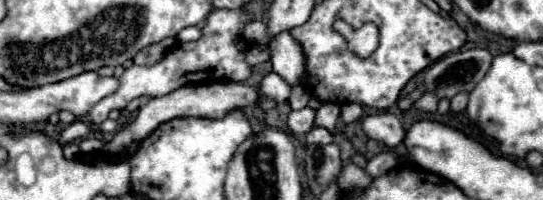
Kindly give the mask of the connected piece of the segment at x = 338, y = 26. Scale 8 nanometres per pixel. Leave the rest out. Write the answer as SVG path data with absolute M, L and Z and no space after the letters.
M335 20L335 30L345 38L349 50L367 50L367 56L373 54L379 46L379 30L375 24L363 24L361 28L353 28L343 20Z

